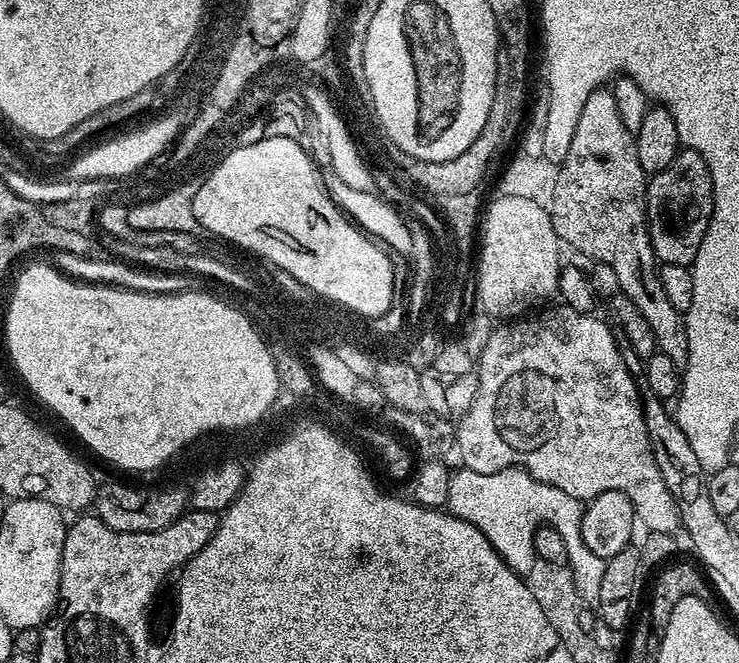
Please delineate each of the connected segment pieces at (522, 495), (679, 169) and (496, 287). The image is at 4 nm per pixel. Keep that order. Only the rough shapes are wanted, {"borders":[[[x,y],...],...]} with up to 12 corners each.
{"borders":[[[523,468],[449,478],[447,511],[483,530],[536,508],[538,523],[572,536],[602,586],[598,554],[584,552],[582,501]],[[693,148],[651,173],[644,205],[657,261],[692,265],[712,217]],[[523,193],[487,203],[479,307],[523,315],[559,287],[551,213]]]}

